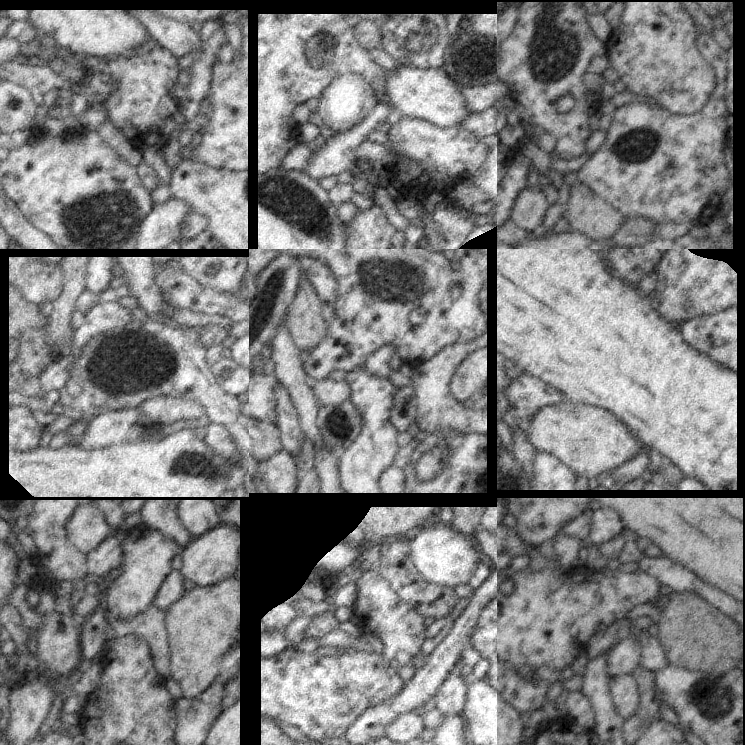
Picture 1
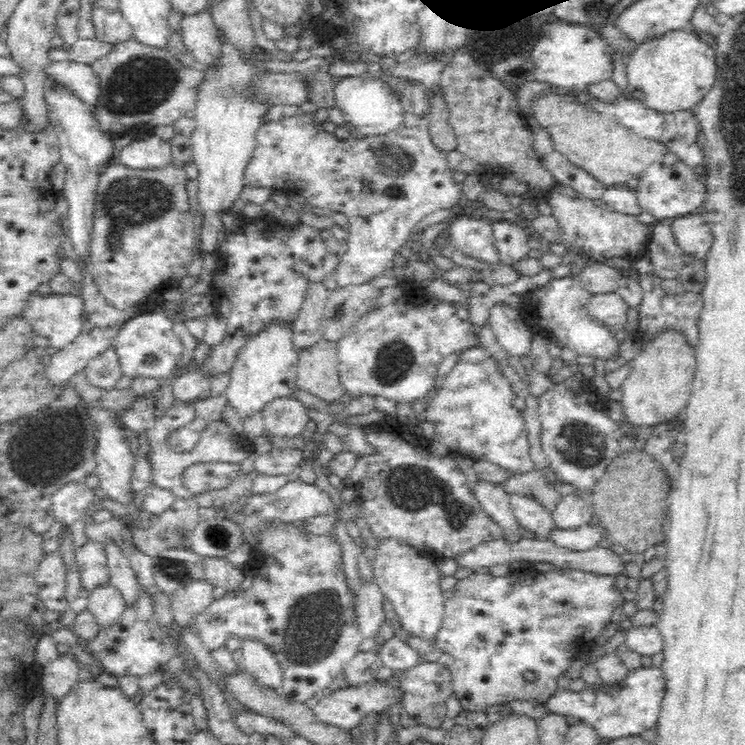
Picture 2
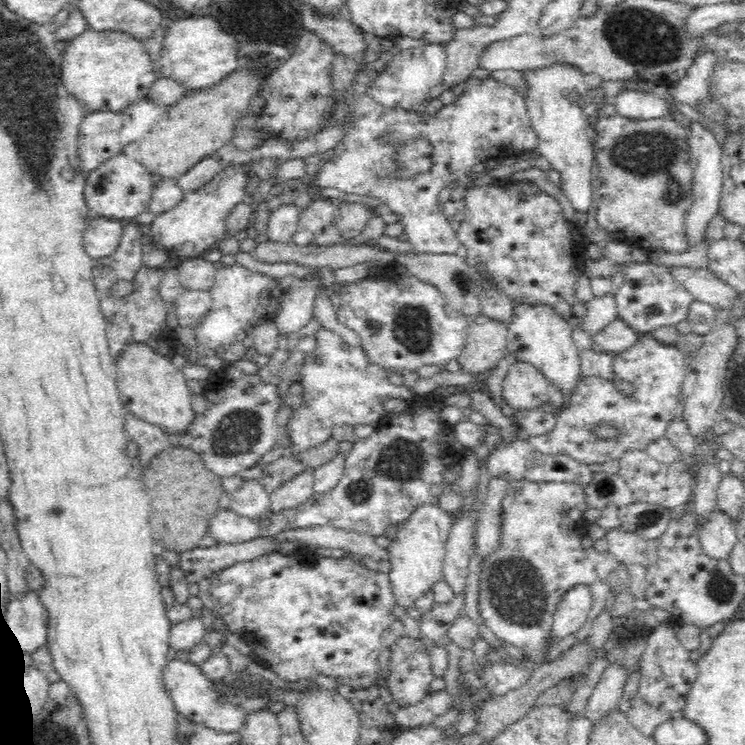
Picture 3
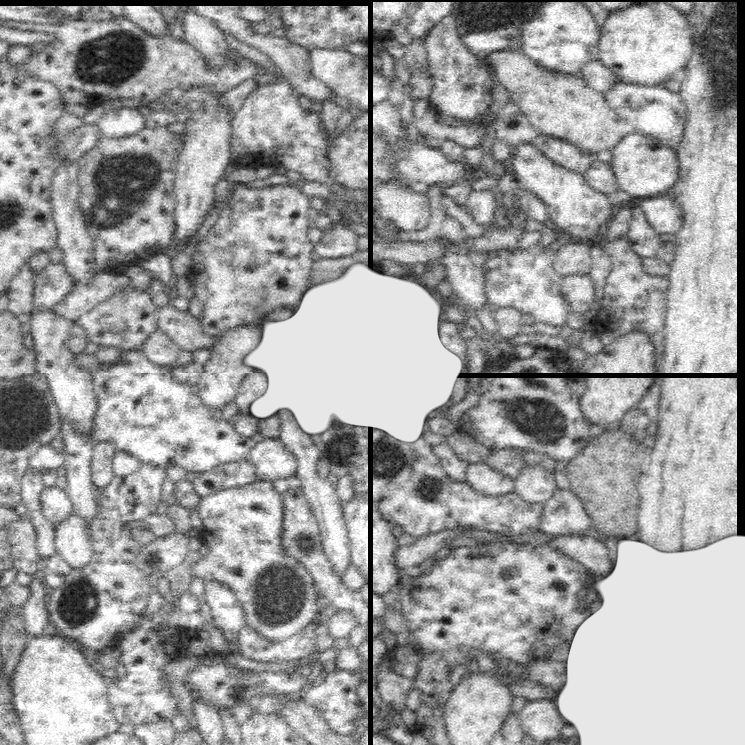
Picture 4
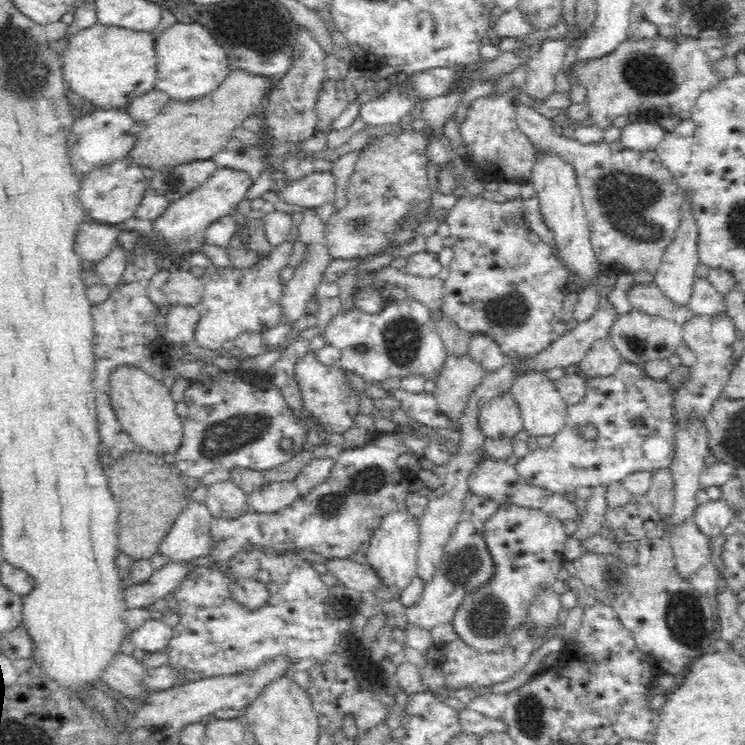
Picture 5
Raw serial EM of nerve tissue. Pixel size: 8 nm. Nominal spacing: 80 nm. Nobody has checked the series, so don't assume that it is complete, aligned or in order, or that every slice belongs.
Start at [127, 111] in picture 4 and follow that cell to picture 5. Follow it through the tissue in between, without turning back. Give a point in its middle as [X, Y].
[645, 135]

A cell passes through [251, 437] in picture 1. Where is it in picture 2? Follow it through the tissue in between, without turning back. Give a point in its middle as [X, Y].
[106, 604]

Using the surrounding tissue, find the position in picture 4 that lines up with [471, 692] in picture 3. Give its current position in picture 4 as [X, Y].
[332, 690]

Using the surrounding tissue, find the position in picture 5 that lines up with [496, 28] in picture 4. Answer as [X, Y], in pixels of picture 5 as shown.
[256, 52]

